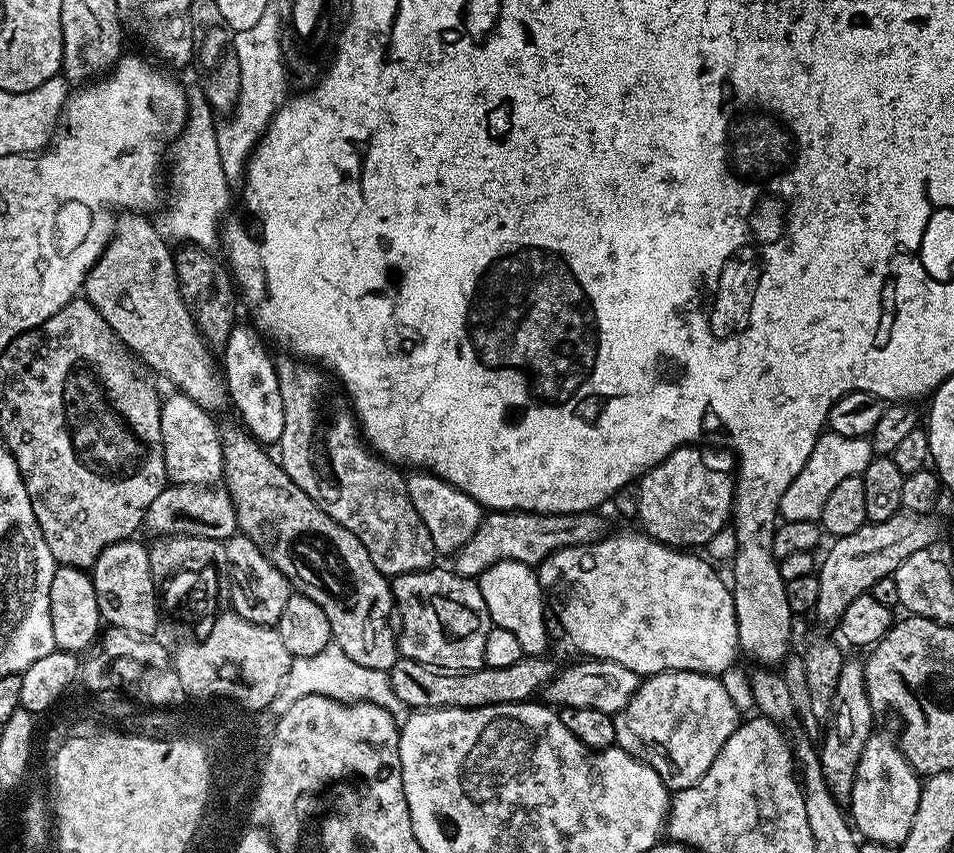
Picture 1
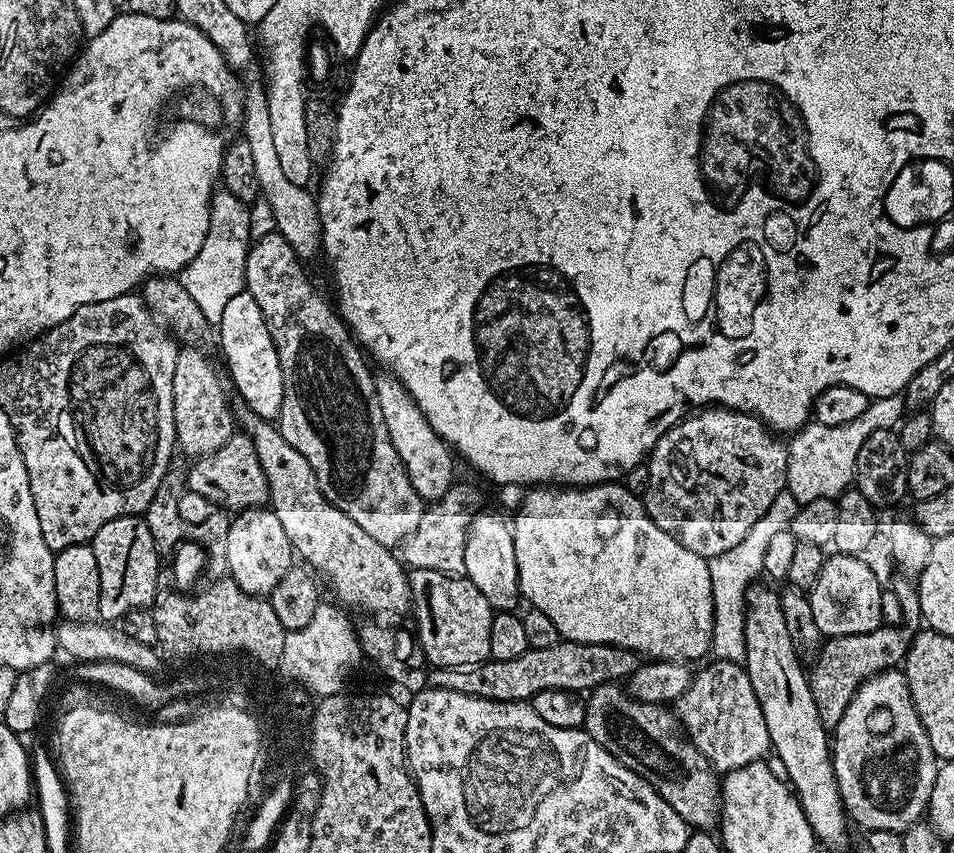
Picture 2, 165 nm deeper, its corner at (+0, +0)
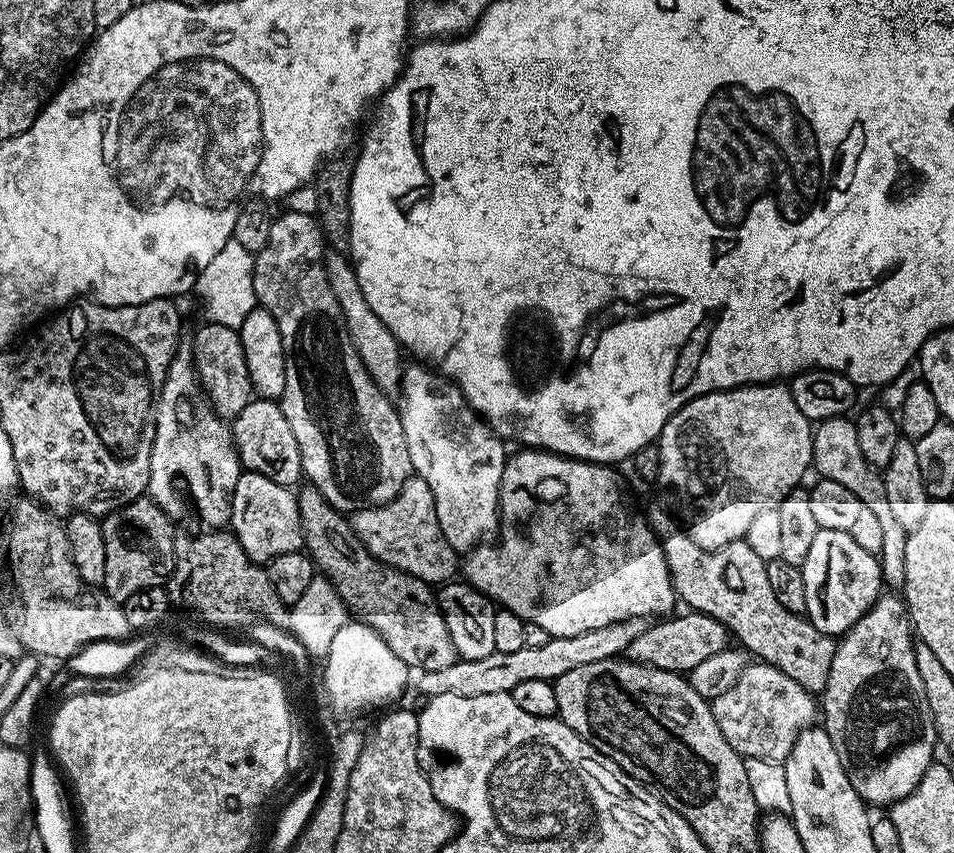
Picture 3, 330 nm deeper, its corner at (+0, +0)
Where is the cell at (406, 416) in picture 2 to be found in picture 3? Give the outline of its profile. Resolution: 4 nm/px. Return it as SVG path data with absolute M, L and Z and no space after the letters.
M332 250L325 255L324 265L326 278L330 278L330 290L334 290L334 298L338 298L344 325L358 358L362 358L378 390L385 392L389 398L395 397L404 382L406 367L400 343L394 338L394 334L390 334L390 330L386 330L386 322L382 322L382 318L378 318L378 314L370 310L370 302L366 302L366 294L362 294L362 286L358 286L358 274L352 266L351 259L345 253Z

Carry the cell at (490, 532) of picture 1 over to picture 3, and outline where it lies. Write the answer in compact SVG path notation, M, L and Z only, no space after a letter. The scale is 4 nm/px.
M413 474L402 486L402 490L390 502L377 508L363 508L361 512L351 513L350 523L356 537L364 543L369 554L378 558L389 568L397 568L419 580L425 580L433 586L443 585L451 581L458 572L458 553L446 542L442 534L442 526L438 526L438 514L434 510L434 494L430 494L430 486L420 476Z

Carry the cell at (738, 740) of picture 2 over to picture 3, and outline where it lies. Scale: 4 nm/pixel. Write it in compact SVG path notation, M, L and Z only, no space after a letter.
M764 661L749 663L738 682L711 701L711 705L719 729L736 753L745 759L776 763L788 759L798 734L813 727L820 714L820 706L813 693Z

